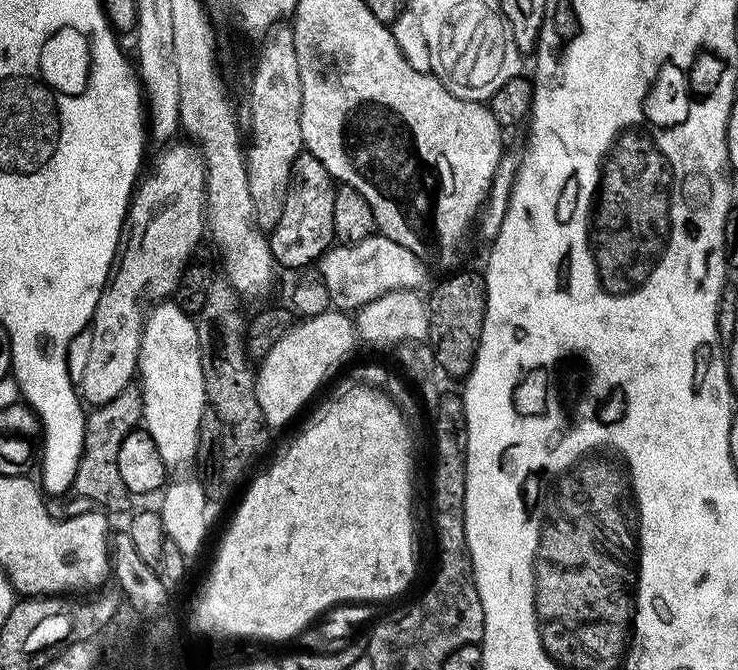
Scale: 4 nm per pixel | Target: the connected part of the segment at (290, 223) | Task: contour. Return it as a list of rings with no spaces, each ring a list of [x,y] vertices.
[[[301,151],[296,157],[292,167],[292,178],[288,182],[286,202],[282,206],[282,218],[271,228],[268,236],[268,245],[272,251],[272,259],[283,268],[304,268],[307,264],[315,265],[330,248],[333,247],[336,235],[334,234],[334,198],[336,197],[337,185],[332,175],[322,166],[318,158],[308,151]]]

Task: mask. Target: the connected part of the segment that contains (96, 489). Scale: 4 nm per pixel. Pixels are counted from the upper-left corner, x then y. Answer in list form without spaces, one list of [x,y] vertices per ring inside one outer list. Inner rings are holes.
[[[130,383],[118,397],[110,402],[97,405],[84,422],[81,444],[83,454],[80,456],[79,468],[75,474],[73,489],[82,497],[96,503],[107,515],[129,513],[134,503],[130,492],[125,489],[122,476],[117,468],[118,450],[126,434],[135,431],[143,421],[143,396],[137,383]],[[132,506],[132,507],[131,507]]]

